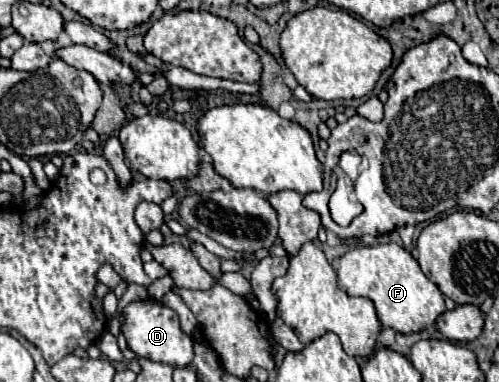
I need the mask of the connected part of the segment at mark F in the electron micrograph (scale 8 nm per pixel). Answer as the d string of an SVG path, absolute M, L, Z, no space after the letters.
M398 243L354 247L344 253L338 267L338 287L348 295L372 299L380 323L398 333L422 331L434 325L436 317L446 311L442 291L422 273L418 261Z

